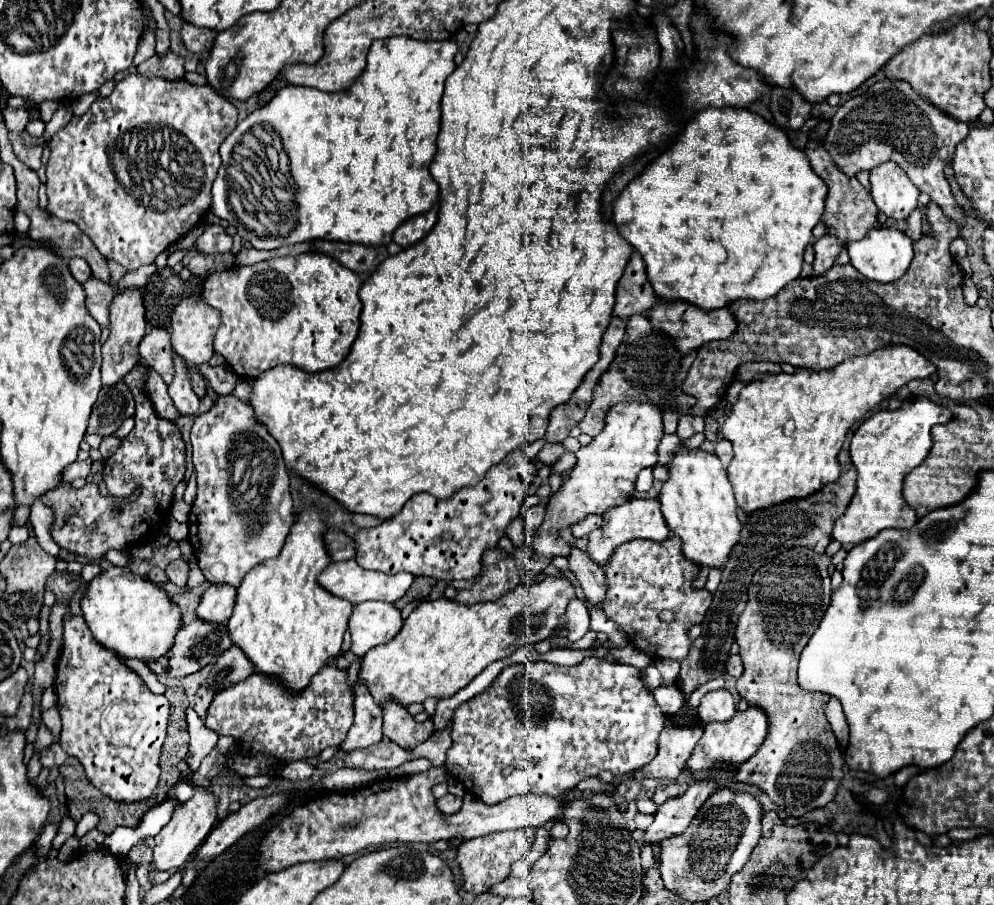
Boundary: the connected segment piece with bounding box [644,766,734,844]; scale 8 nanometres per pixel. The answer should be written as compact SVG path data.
M720 766L716 770L710 770L710 778L702 778L688 786L688 790L682 796L666 800L654 818L654 824L646 830L646 842L654 844L668 836L680 834L688 828L690 820L696 816L698 808L706 802L706 798L720 786L720 782L728 780L734 770L728 770L728 766Z

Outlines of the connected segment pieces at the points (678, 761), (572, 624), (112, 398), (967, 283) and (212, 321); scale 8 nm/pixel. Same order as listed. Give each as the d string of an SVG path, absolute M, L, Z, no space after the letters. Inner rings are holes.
M668 720L664 726L664 732L660 734L660 748L658 748L656 758L650 764L646 764L642 770L634 772L634 776L638 780L650 778L650 776L676 778L684 770L696 742L702 736L702 730L704 730L702 726L678 728Z
M576 598L576 600L572 600L572 604L568 604L566 630L568 630L568 640L570 642L580 640L590 630L590 614L588 614L588 608L586 608L584 600Z
M124 382L104 386L96 404L92 406L92 414L88 418L86 434L110 436L126 418L134 416L134 396Z
M968 276L968 278L964 278L964 300L966 300L966 304L968 306L974 306L976 304L976 300L978 300L978 288L974 286L974 282L972 282L972 278Z
M202 296L182 298L172 314L172 348L188 364L204 364L214 354L214 336L220 328L220 312Z

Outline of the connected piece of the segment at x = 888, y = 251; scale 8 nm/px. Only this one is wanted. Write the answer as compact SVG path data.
M872 228L862 240L854 240L846 244L846 250L850 254L850 264L864 274L868 280L876 282L894 282L898 280L912 262L912 240L896 230L896 228Z

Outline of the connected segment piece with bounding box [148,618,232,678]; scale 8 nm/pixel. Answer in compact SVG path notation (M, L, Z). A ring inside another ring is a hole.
M196 618L190 624L180 628L180 632L176 634L176 640L174 640L172 652L168 652L168 656L164 656L164 660L154 660L148 666L156 674L168 674L168 676L174 676L174 678L182 678L182 676L188 676L188 674L194 674L194 672L202 670L206 664L214 662L214 658L220 656L230 646L232 646L232 640L230 640L228 628L224 624L206 622L206 620Z

